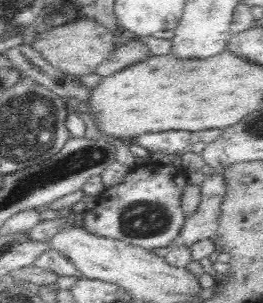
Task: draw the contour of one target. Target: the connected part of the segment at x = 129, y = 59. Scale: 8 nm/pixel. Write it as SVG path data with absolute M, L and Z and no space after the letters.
M129 41L125 46L116 48L114 52L93 72L100 78L119 72L123 68L128 68L141 60L145 60L152 56L149 48L145 44L137 43L137 41Z

